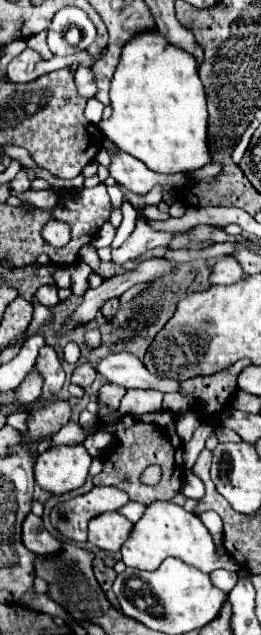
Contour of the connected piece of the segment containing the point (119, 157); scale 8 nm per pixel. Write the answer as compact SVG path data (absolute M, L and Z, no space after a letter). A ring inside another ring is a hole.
M117 152L115 156L111 156L111 168L109 174L121 184L125 186L129 192L145 196L153 186L157 184L171 184L175 182L175 186L183 186L185 184L185 176L175 174L175 176L165 176L165 174L157 174L153 170L149 170L141 160L127 156L125 152Z

